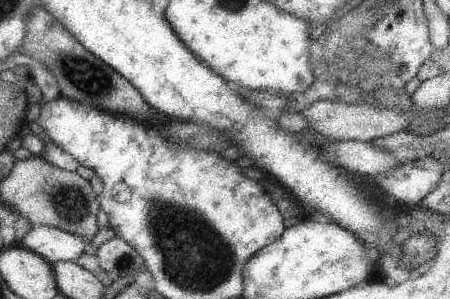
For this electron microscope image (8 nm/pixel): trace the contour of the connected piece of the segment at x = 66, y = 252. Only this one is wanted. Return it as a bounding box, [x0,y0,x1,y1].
[18,225,90,265]

